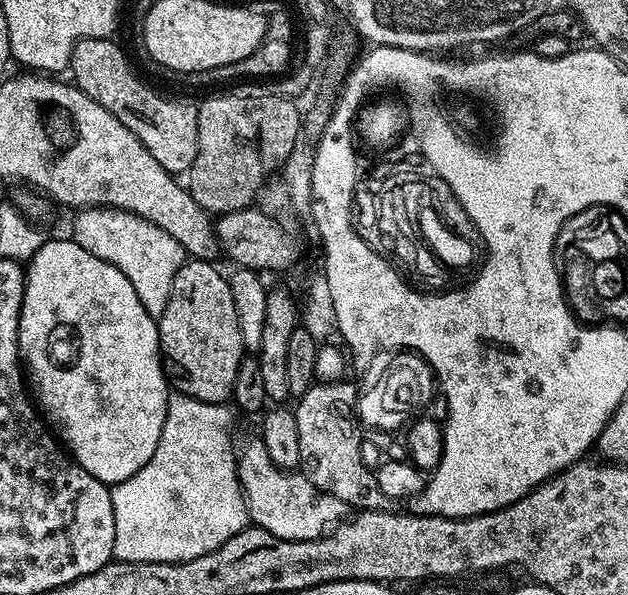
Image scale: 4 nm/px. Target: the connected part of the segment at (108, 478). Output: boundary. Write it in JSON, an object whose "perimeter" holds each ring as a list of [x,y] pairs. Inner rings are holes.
{"perimeter":[[[66,239],[66,241],[46,240],[45,244],[39,247],[37,253],[27,261],[25,290],[23,291],[23,303],[17,328],[17,352],[36,408],[40,410],[44,420],[51,426],[58,442],[68,450],[73,460],[81,464],[83,471],[95,475],[95,479],[112,487],[131,479],[131,475],[135,475],[135,471],[139,471],[139,467],[143,467],[147,463],[147,459],[151,459],[151,455],[155,455],[155,447],[159,447],[159,435],[163,435],[163,423],[167,415],[167,399],[171,392],[171,386],[165,375],[161,344],[157,334],[157,321],[151,315],[147,315],[143,303],[139,303],[139,295],[135,295],[135,287],[131,287],[131,279],[127,279],[127,275],[123,275],[123,271],[119,271],[119,267],[91,255],[91,251],[79,247],[79,243],[72,239]]]}

